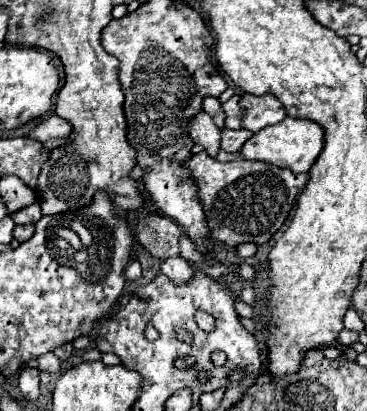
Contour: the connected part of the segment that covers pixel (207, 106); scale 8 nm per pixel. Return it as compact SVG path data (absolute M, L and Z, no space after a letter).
M205 96L205 100L203 100L203 112L207 112L219 128L223 128L223 124L225 124L225 116L223 116L223 110L221 110L221 102L219 102L217 98L213 98L213 96Z

